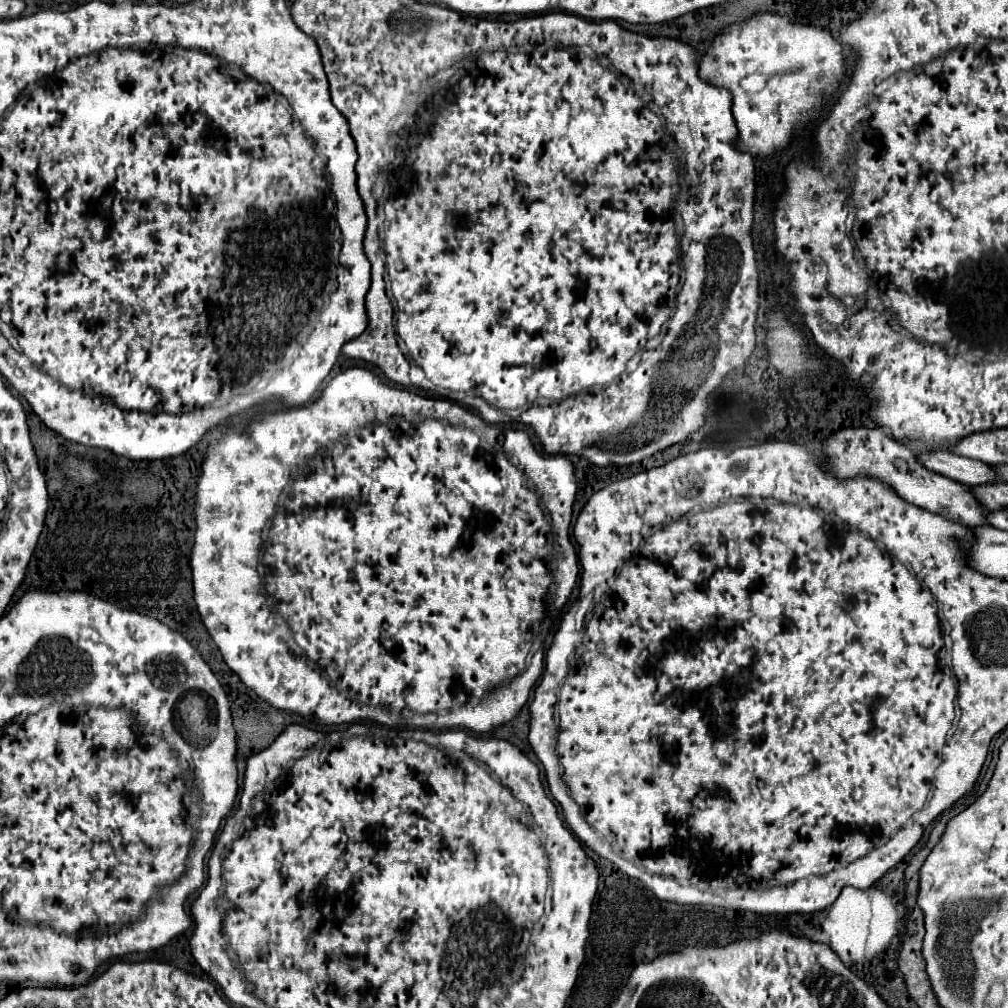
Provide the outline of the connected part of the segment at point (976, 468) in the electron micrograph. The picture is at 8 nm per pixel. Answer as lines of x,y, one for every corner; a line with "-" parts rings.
938,451
938,453
920,453
918,461
928,467
934,469
936,473
950,477
954,481
960,481
964,485
976,487
976,485
986,485
986,483
998,483
998,475
994,473
994,467
990,467
988,463
970,459
970,457
962,457
950,451

